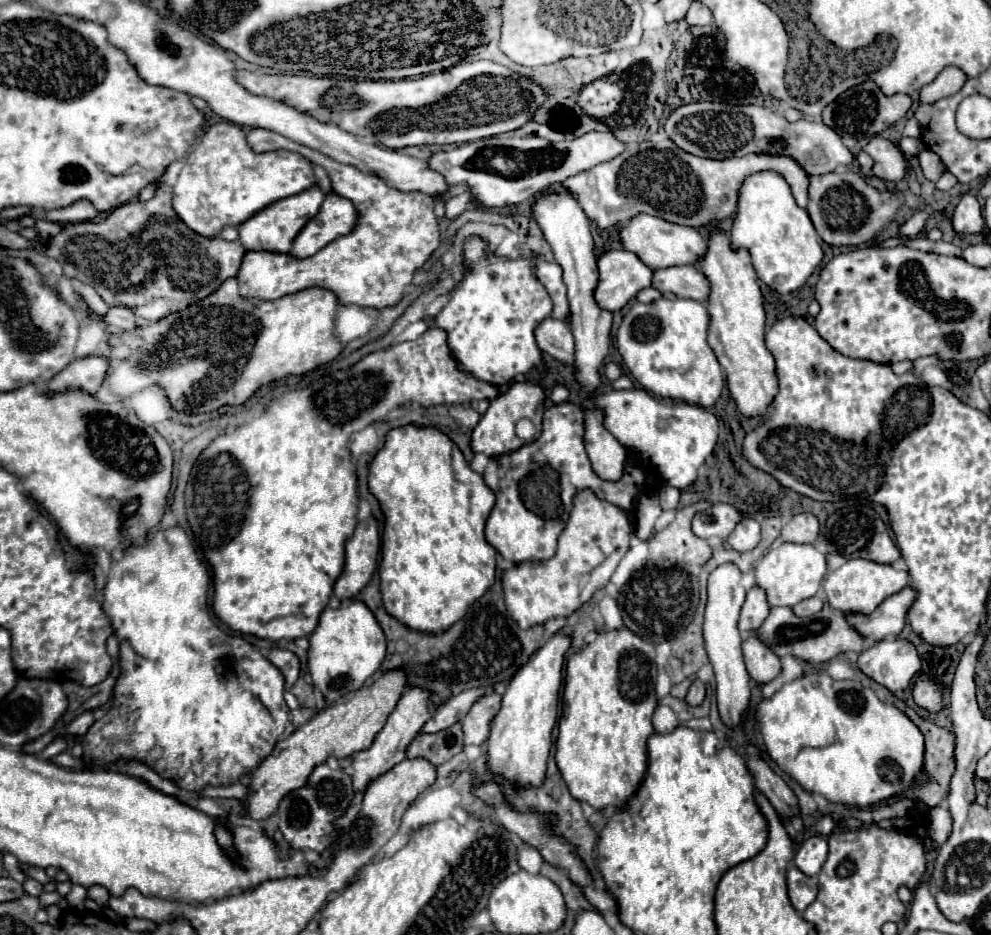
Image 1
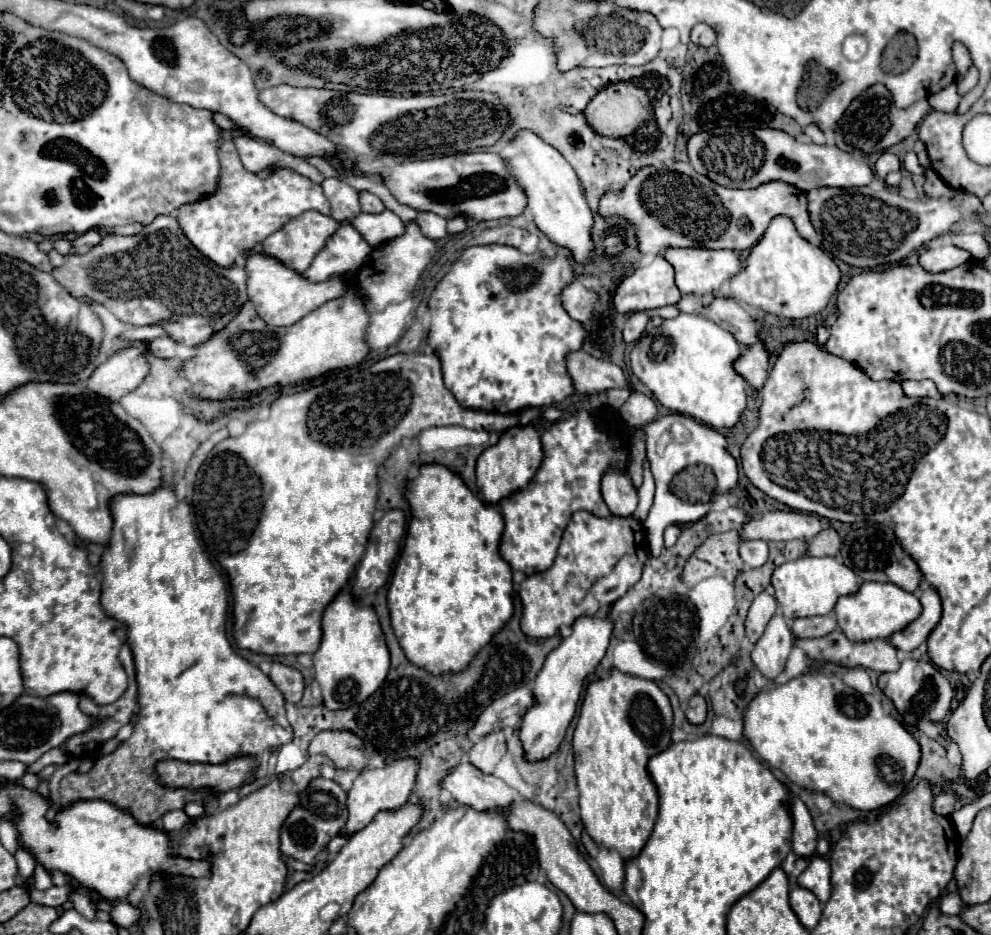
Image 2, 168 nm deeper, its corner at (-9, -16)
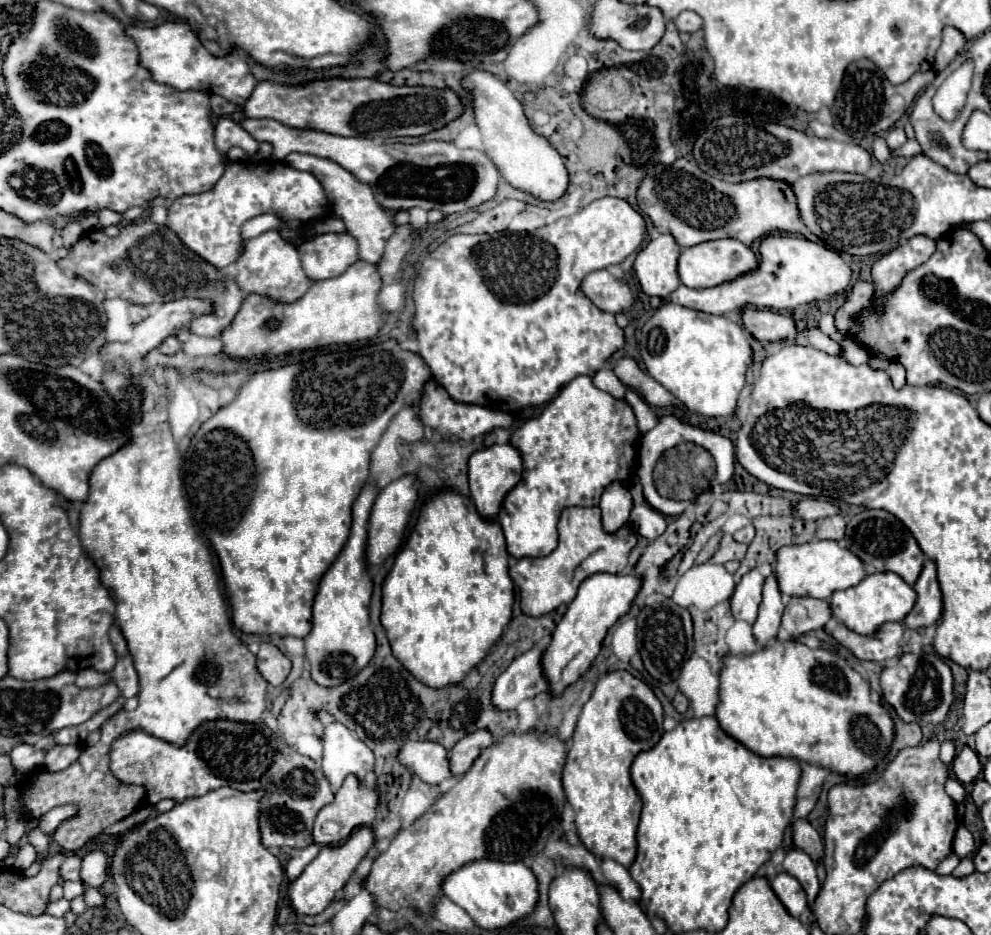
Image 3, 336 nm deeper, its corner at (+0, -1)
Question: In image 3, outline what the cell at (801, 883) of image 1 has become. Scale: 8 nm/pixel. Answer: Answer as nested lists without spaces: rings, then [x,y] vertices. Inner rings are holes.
[[[784,871],[778,873],[776,879],[772,881],[772,889],[792,917],[800,917],[808,909],[808,899],[804,889],[798,883],[798,879],[792,877],[790,873]]]

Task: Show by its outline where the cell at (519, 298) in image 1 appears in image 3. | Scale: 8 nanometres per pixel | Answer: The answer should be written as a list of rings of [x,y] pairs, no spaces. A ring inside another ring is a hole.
[[[604,197],[604,199],[592,201],[588,207],[584,207],[576,215],[560,217],[552,225],[536,229],[536,233],[532,233],[532,235],[530,233],[520,233],[520,235],[496,233],[496,235],[452,235],[452,237],[448,237],[436,251],[432,251],[426,257],[426,261],[422,263],[422,269],[416,277],[416,283],[414,283],[416,315],[414,315],[412,327],[414,327],[418,341],[420,341],[418,353],[432,369],[434,381],[438,385],[442,385],[454,401],[474,403],[474,405],[482,405],[482,407],[506,411],[506,413],[516,413],[516,411],[522,411],[526,407],[534,407],[534,405],[542,405],[546,401],[552,401],[556,397],[556,393],[564,387],[564,383],[572,381],[578,375],[594,375],[604,365],[604,361],[610,359],[610,355],[622,347],[624,331],[616,325],[616,319],[612,313],[600,311],[594,303],[590,303],[582,295],[580,281],[586,273],[596,271],[596,269],[604,269],[608,265],[616,265],[624,257],[628,257],[632,251],[636,251],[644,239],[644,231],[646,231],[644,217],[640,213],[636,213],[626,201],[622,201],[618,197]]]

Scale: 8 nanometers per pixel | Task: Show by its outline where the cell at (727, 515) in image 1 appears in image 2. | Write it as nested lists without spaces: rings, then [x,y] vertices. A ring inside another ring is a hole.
[[[767,512],[755,516],[743,526],[745,540],[811,540],[823,530],[823,524],[817,516],[805,512]]]

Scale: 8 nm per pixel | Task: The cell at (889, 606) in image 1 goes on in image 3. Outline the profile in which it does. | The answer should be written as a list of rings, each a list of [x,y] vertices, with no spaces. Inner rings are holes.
[[[926,559],[920,577],[914,583],[914,591],[918,595],[914,609],[904,617],[902,625],[906,629],[920,629],[934,625],[942,615],[942,593],[936,579],[936,565]]]

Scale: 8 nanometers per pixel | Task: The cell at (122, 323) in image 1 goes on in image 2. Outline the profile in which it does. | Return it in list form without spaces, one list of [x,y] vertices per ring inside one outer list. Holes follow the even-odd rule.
[[[155,338],[149,342],[151,354],[159,358],[175,358],[175,348],[177,348],[177,342],[171,338]]]

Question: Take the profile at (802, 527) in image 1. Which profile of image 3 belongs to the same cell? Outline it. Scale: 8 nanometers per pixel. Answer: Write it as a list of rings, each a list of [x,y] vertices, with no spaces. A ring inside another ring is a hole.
[[[832,515],[832,517],[826,517],[826,519],[820,519],[818,521],[816,537],[818,539],[834,539],[834,541],[840,541],[844,529],[846,529],[846,519],[842,515]]]

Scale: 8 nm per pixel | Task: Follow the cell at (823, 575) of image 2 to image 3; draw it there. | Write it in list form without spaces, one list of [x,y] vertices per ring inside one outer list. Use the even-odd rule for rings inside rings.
[[[810,541],[802,545],[784,545],[774,557],[774,575],[778,579],[780,593],[784,597],[812,597],[828,599],[838,589],[848,589],[858,585],[864,577],[864,563],[854,557],[848,549],[838,547],[836,541]]]

